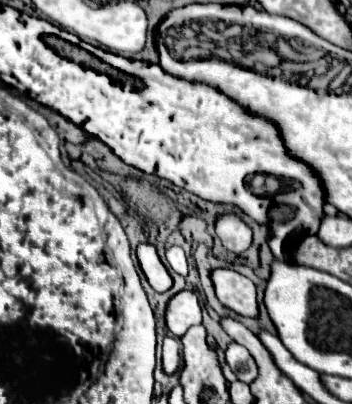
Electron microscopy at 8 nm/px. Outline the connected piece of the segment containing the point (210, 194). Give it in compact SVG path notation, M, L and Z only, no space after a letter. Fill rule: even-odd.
M142 61L142 73L134 73L134 77L142 79L146 87L132 89L106 77L102 85L74 97L74 105L66 109L64 117L78 127L86 125L86 133L98 137L126 165L158 175L204 201L236 205L256 223L270 225L268 207L274 205L278 193L278 203L294 205L296 215L288 225L270 229L270 249L278 261L290 261L288 245L296 247L300 237L318 233L326 199L320 177L310 165L288 153L278 125L244 109L216 87L174 77L160 65ZM258 175L264 179L264 187L254 189L252 179Z

